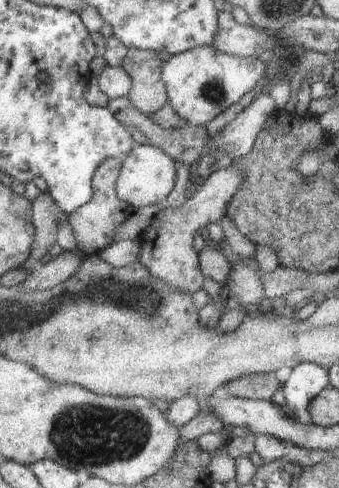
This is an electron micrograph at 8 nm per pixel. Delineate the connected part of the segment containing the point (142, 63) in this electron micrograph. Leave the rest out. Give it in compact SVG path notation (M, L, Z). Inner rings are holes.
M129 49L124 70L133 78L129 99L144 114L158 112L169 102L169 90L163 79L164 62L154 51Z

